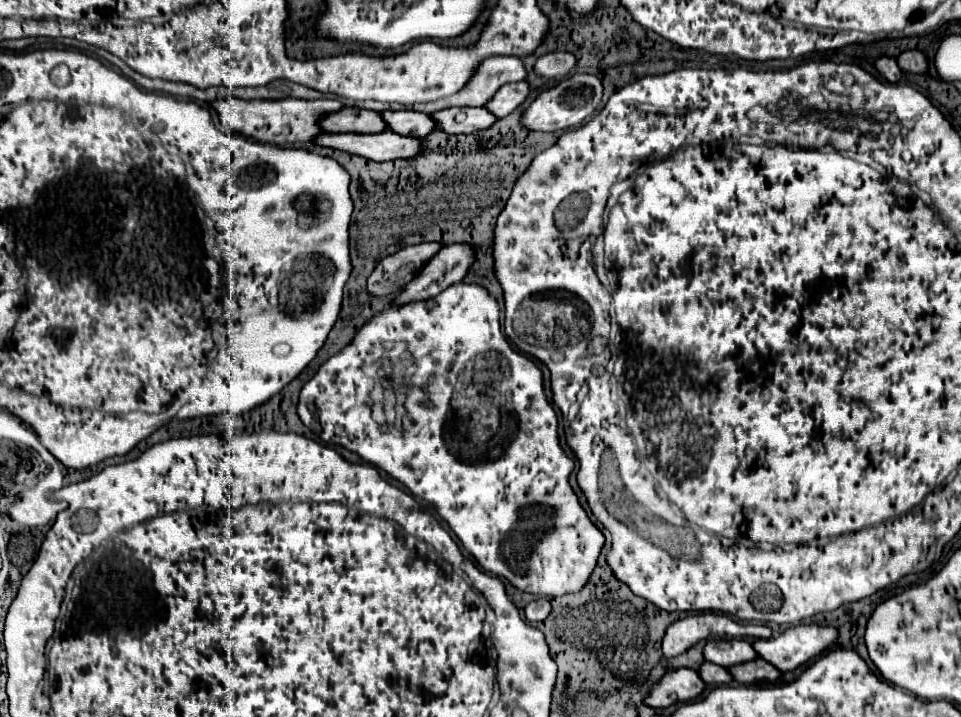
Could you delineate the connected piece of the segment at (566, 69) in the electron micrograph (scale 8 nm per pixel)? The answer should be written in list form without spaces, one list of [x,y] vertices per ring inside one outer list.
[[[554,52],[546,54],[536,60],[536,74],[546,76],[546,78],[558,78],[558,76],[568,76],[576,68],[576,58],[570,52]]]

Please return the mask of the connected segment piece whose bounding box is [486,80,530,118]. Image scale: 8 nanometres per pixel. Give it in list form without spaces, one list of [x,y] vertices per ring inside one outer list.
[[[526,80],[522,82],[514,82],[514,84],[504,84],[496,96],[486,104],[486,108],[498,116],[498,118],[504,118],[508,116],[510,112],[514,112],[530,94],[530,84]]]

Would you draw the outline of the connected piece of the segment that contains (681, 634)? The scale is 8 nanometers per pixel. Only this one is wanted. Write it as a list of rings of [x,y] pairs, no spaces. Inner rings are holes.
[[[702,612],[674,622],[662,640],[666,658],[680,656],[708,638],[770,638],[772,630],[764,624],[740,624],[724,614]]]

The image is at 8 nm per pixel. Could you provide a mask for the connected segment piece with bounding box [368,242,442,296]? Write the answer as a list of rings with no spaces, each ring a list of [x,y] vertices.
[[[422,242],[416,246],[402,248],[392,256],[386,256],[378,262],[378,266],[368,278],[370,294],[386,296],[402,290],[414,278],[414,274],[418,274],[440,250],[440,242]]]

